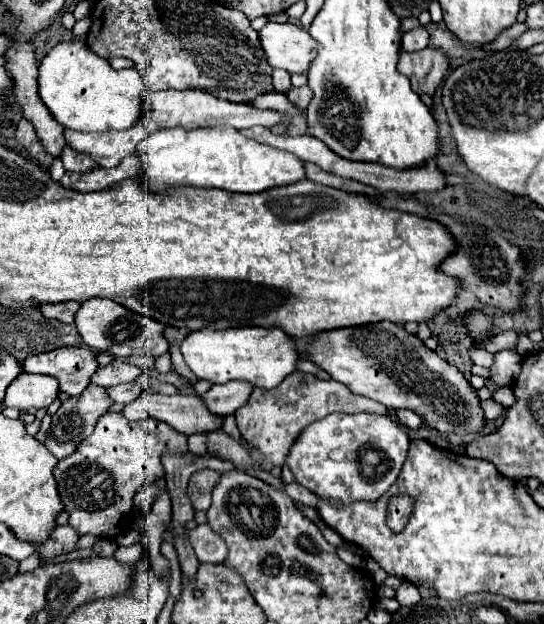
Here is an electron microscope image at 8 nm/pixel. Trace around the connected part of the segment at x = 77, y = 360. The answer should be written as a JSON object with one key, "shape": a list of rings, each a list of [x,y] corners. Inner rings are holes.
{"shape":[[[87,346],[63,347],[29,356],[23,368],[25,372],[55,376],[63,394],[79,396],[89,386],[91,376],[99,368],[99,364],[95,352]]]}

